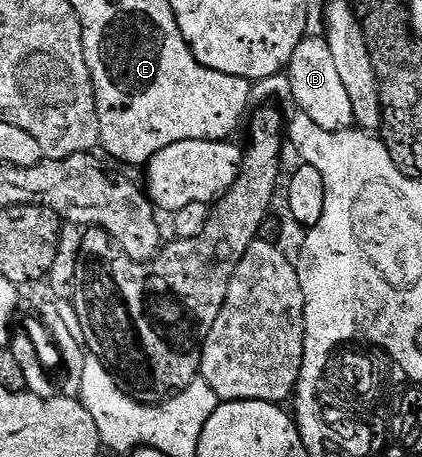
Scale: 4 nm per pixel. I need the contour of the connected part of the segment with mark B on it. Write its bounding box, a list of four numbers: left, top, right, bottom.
[288,34,355,132]

